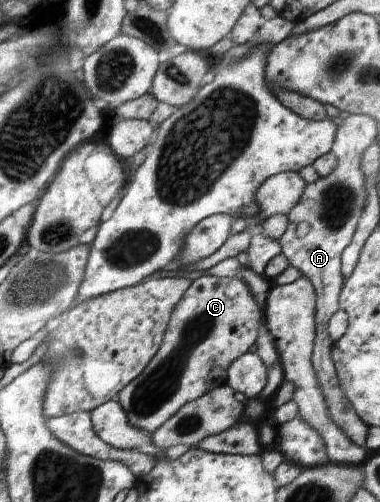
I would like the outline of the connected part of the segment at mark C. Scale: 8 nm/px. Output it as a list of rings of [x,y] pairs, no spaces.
[[[195,275],[191,286],[185,290],[183,298],[179,300],[170,316],[157,354],[151,358],[145,370],[135,380],[131,380],[117,396],[129,424],[133,428],[152,434],[186,403],[197,400],[214,388],[227,385],[229,365],[247,353],[247,350],[257,342],[259,321],[263,320],[264,310],[257,306],[255,296],[241,278]]]

